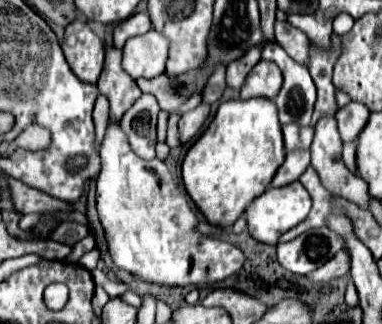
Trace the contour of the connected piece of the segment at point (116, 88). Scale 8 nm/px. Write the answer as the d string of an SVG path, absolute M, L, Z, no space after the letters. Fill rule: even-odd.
M110 47L106 49L104 69L98 79L100 93L110 103L110 117L108 123L118 123L122 115L134 105L134 101L142 95L136 81L122 69L122 51Z

